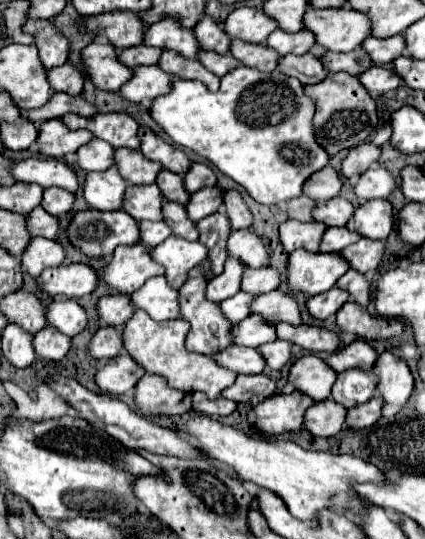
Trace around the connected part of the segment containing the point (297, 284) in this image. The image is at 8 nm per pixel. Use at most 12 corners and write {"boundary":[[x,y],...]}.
{"boundary":[[295,250],[287,284],[309,296],[327,292],[349,270],[337,254]]}

